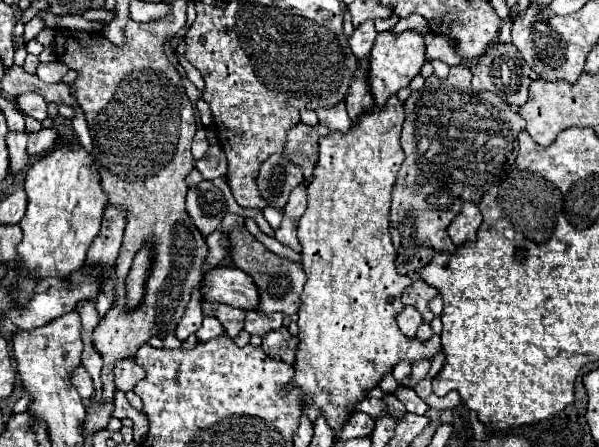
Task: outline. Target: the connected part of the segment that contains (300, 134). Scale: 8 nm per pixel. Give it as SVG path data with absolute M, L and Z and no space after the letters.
M297 124L287 132L287 142L285 142L285 154L291 158L293 164L297 164L303 170L305 184L313 178L315 164L319 160L319 138L327 136L329 130L323 124L317 126L307 126L307 124Z

